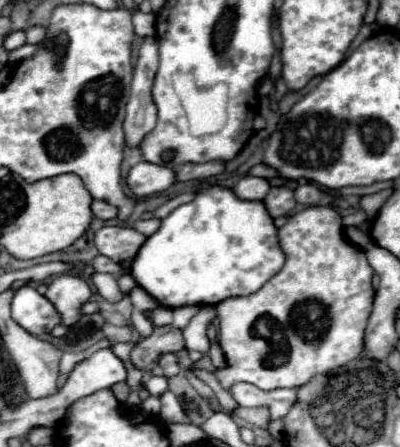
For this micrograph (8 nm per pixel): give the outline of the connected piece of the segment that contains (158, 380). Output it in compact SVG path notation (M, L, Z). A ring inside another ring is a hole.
M152 376L150 382L146 384L146 390L152 394L152 396L160 396L164 390L168 390L168 382L164 376Z

